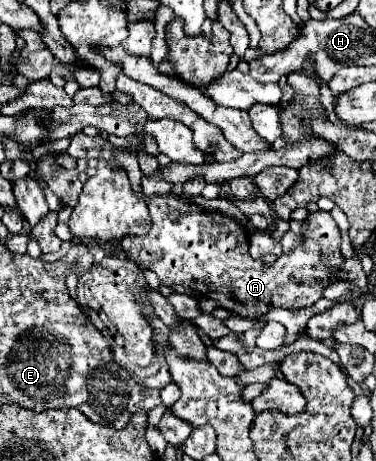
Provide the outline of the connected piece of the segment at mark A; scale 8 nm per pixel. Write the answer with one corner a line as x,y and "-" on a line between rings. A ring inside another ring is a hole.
153,196
149,198
149,214
151,230
145,236
127,234
121,238
121,246
129,254
129,260
153,270
165,286
185,286
199,296
215,294
220,304
224,304
226,296
235,294
235,314
245,320
255,320
253,330
237,334
245,352
255,348
255,338
263,328
263,316
271,308
297,310
313,306
319,298
323,298
323,290
335,280
329,272
339,270
345,262
339,250
341,230
331,214
323,210
311,212
303,220
303,244
287,256
281,254
271,264
253,260
245,228
217,210
185,204
177,196

